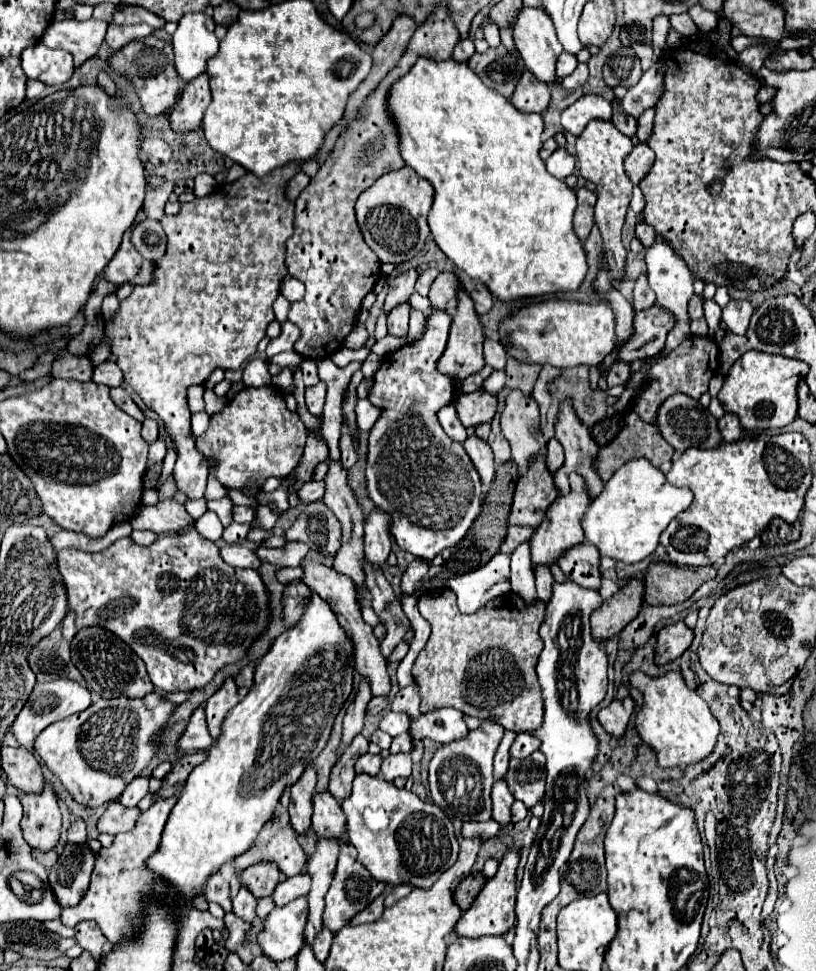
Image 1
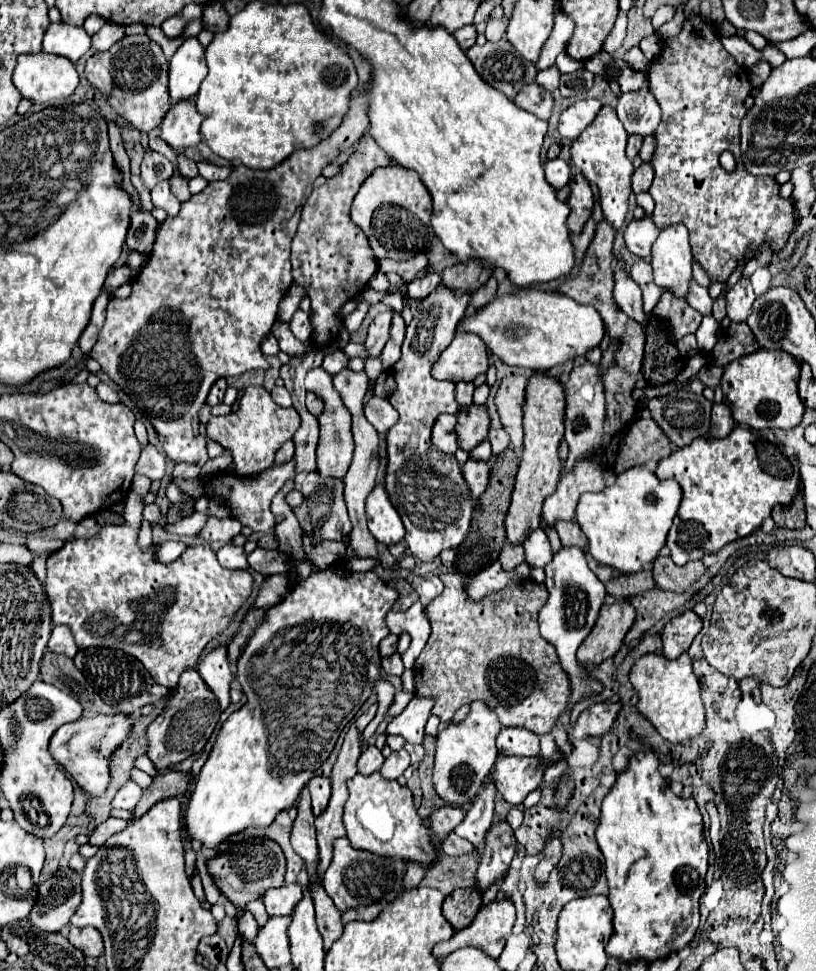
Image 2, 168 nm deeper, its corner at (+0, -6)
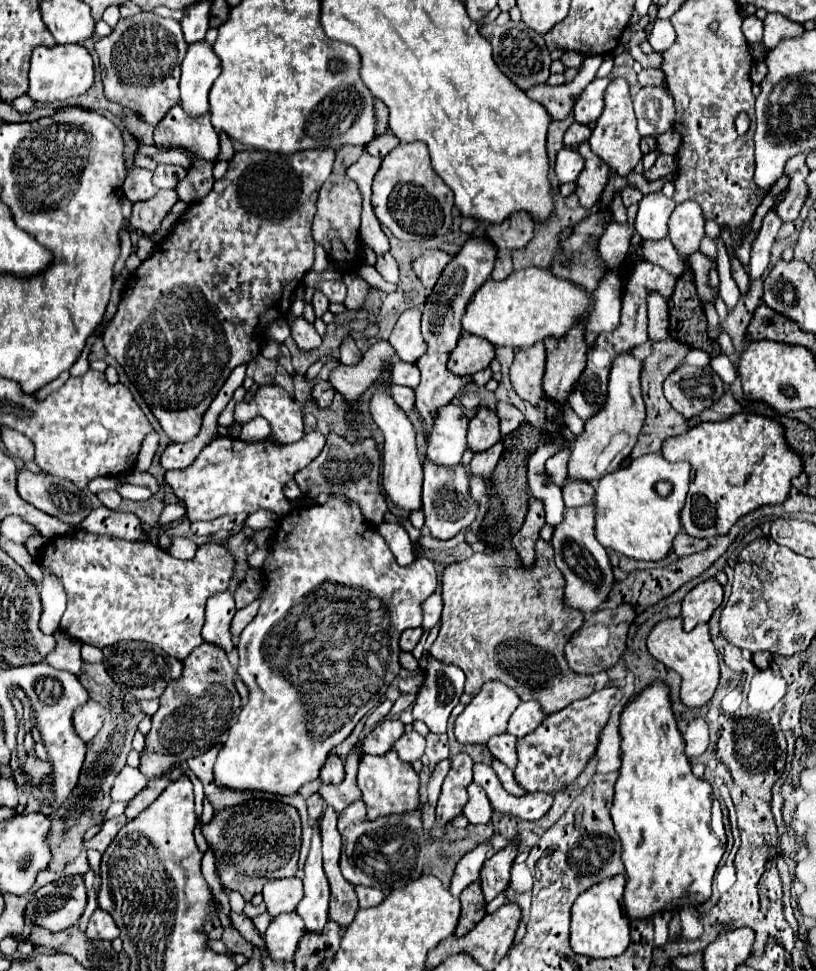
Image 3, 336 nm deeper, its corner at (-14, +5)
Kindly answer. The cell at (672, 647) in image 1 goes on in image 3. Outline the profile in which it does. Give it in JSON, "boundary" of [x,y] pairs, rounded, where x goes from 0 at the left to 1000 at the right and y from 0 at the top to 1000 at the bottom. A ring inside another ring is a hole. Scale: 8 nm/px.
{"boundary":[[[869,595],[859,601],[854,601],[837,618],[837,641],[839,649],[849,649],[859,641],[869,641],[871,632],[876,626],[881,626],[886,620],[886,604],[876,597]]]}

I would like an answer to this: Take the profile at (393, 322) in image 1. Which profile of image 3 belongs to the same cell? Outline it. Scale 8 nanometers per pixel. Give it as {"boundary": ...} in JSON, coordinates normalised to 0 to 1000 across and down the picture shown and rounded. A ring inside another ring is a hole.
{"boundary":[[[496,319],[477,346],[477,352],[494,373],[511,373],[523,358],[516,346],[516,319]]]}

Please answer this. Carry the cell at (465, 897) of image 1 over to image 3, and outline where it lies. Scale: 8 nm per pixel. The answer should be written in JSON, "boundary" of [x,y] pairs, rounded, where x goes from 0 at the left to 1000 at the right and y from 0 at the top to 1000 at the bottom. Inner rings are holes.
{"boundary":[[[582,908],[565,919],[565,945],[563,945],[558,964],[570,964],[575,958],[585,954],[585,950],[592,943],[594,943],[594,927],[592,927],[589,912]]]}

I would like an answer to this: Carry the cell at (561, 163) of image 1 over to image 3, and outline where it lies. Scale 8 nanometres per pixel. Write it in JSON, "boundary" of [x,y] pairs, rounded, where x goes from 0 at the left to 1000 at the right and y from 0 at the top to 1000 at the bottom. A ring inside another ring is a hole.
{"boundary":[[[700,152],[685,154],[683,165],[680,165],[680,179],[688,189],[705,187],[712,175],[714,175],[714,163],[710,161],[707,154],[700,154]]]}

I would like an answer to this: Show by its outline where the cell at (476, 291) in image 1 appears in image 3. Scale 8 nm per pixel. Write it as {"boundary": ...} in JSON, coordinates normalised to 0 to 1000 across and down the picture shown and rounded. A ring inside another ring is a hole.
{"boundary":[[[621,260],[612,262],[609,268],[607,268],[607,276],[604,276],[604,280],[602,280],[602,286],[604,286],[604,288],[619,288],[626,280],[629,280],[626,262],[621,262]]]}

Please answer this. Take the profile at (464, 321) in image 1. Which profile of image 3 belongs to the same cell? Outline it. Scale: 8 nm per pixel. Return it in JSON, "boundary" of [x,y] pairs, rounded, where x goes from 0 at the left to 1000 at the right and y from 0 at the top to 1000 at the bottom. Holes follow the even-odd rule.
{"boundary":[[[567,346],[560,358],[553,363],[548,379],[560,387],[577,387],[587,381],[594,381],[607,369],[607,358],[602,352],[585,346]]]}

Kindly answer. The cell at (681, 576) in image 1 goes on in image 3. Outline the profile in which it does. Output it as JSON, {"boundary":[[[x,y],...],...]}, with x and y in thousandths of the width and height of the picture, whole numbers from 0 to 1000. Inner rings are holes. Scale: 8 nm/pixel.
{"boundary":[[[832,548],[825,556],[825,568],[837,575],[837,573],[844,573],[844,571],[852,571],[852,568],[859,568],[869,562],[866,556],[852,556],[849,552],[842,552],[842,548]]]}

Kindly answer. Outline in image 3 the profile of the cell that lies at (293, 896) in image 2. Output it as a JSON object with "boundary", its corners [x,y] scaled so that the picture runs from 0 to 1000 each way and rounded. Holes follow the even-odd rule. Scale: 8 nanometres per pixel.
{"boundary":[[[364,902],[330,908],[322,915],[322,925],[325,925],[327,941],[332,945],[349,941],[349,939],[359,939],[366,927],[371,925],[371,908]]]}

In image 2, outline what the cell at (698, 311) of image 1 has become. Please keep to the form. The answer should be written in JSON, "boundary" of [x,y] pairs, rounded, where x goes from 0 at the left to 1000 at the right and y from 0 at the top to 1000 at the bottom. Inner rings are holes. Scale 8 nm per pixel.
{"boundary":[[[847,287],[847,291],[844,291],[844,304],[842,304],[842,312],[852,318],[852,320],[857,320],[859,324],[869,324],[871,322],[871,314],[874,314],[874,308],[869,306],[869,302],[866,302],[866,298],[864,296],[857,296],[849,287]]]}

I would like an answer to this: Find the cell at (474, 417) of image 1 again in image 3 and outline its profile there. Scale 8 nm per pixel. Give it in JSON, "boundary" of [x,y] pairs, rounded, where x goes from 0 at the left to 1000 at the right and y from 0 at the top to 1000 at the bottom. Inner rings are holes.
{"boundary":[[[589,420],[575,435],[572,445],[572,463],[592,465],[614,453],[612,430],[607,424]]]}

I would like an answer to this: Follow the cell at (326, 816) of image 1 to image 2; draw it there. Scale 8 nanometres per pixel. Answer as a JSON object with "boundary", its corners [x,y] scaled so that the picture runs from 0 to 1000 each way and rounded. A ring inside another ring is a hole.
{"boundary":[[[384,800],[379,804],[379,815],[381,815],[381,825],[384,825],[384,837],[393,839],[398,835],[403,823],[406,823],[406,804],[398,800]]]}

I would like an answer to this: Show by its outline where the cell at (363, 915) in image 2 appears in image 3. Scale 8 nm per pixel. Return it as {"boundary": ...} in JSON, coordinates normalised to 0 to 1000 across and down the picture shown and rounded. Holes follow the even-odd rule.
{"boundary":[[[435,912],[435,919],[440,923],[440,935],[455,935],[469,929],[469,919],[464,915],[450,915],[450,912]]]}

